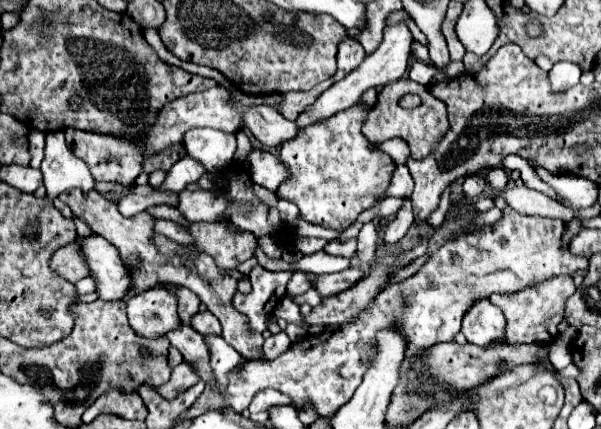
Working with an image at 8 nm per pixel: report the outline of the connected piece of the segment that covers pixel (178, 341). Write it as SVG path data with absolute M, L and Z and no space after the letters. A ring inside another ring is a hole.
M180 324L178 328L166 332L166 338L170 340L170 344L174 348L178 348L184 356L184 360L188 360L190 364L196 364L196 368L200 368L200 378L204 382L212 380L212 368L208 364L208 348L202 340L202 336L190 326L190 324Z

